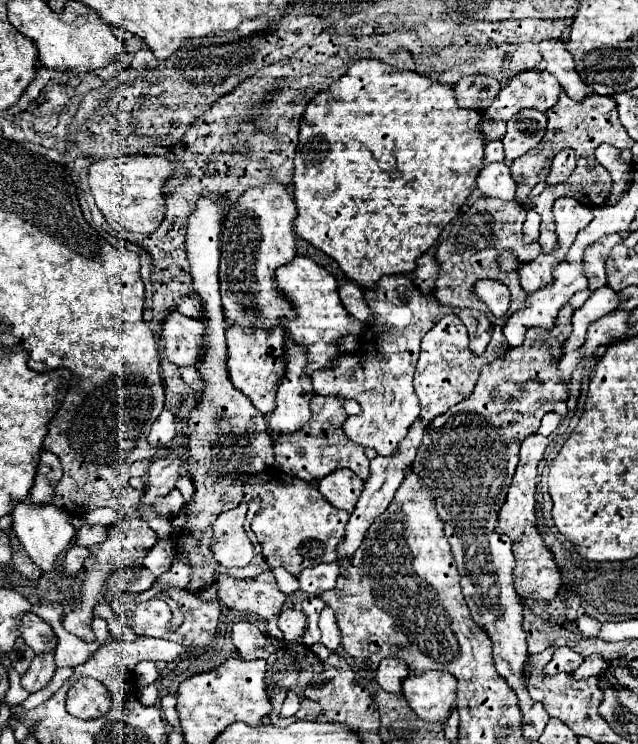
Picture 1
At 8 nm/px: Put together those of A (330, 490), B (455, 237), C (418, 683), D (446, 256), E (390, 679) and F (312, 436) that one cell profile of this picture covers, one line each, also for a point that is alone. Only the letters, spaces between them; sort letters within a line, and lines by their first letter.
A
B D
C
E
F

